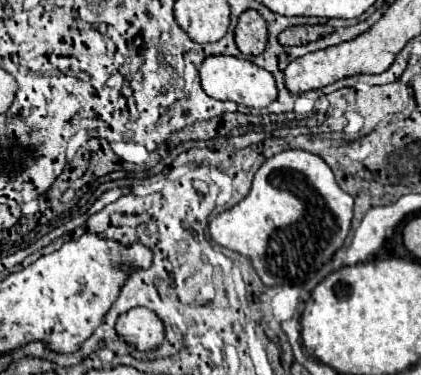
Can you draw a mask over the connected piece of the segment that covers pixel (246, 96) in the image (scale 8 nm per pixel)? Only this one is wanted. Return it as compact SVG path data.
M212 54L206 56L202 66L200 66L200 78L202 78L202 88L208 96L216 100L232 100L244 106L254 106L254 108L264 108L276 98L276 84L274 78L268 70L256 66L250 60L236 58L236 56L226 56L226 54Z

